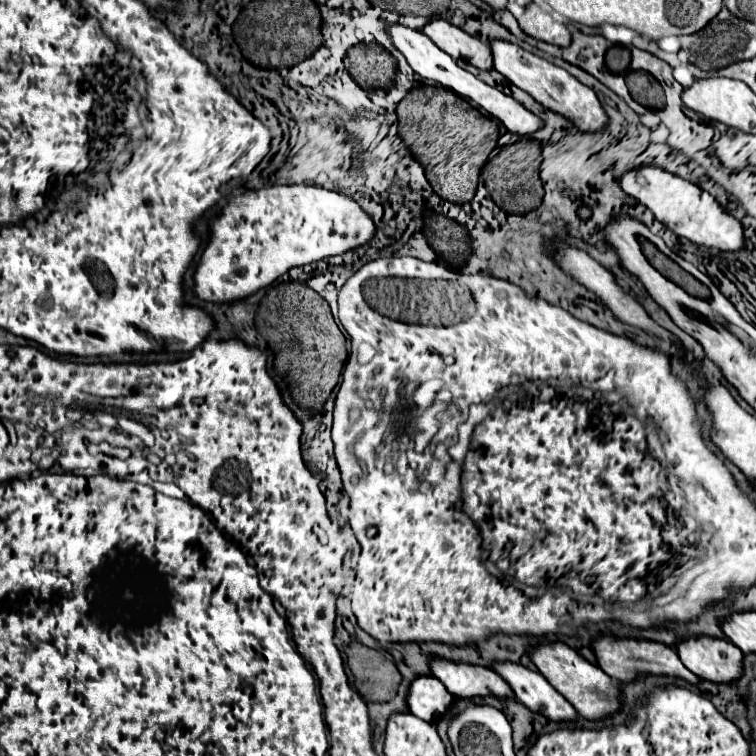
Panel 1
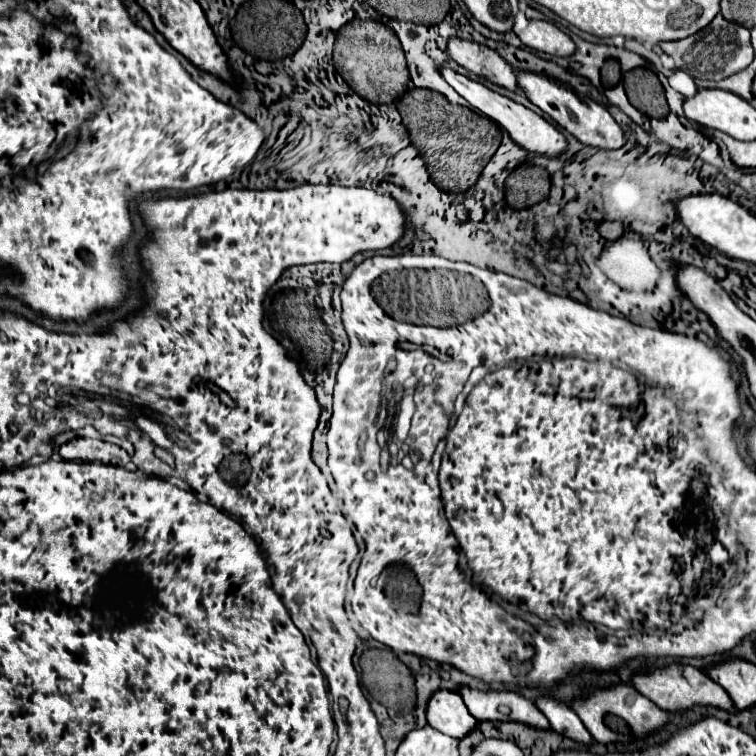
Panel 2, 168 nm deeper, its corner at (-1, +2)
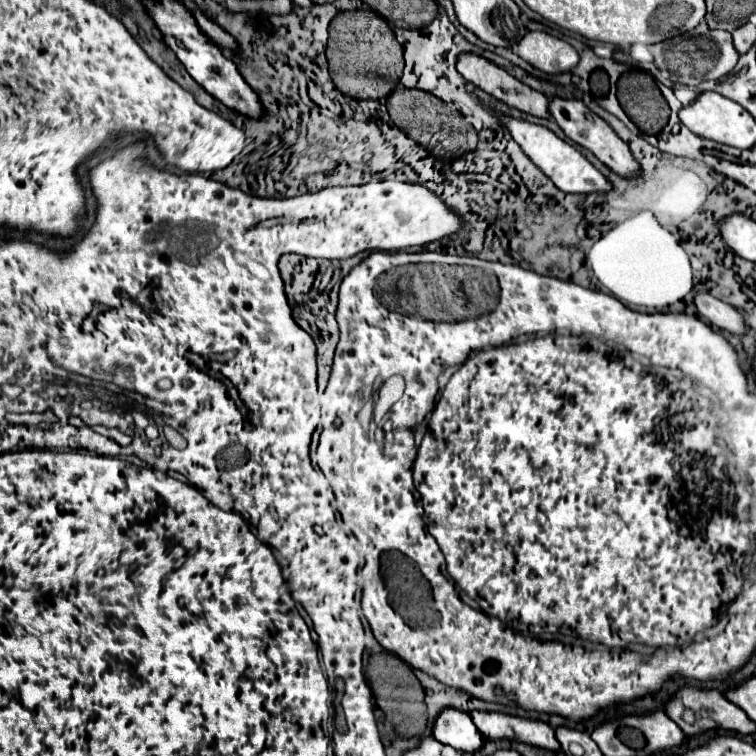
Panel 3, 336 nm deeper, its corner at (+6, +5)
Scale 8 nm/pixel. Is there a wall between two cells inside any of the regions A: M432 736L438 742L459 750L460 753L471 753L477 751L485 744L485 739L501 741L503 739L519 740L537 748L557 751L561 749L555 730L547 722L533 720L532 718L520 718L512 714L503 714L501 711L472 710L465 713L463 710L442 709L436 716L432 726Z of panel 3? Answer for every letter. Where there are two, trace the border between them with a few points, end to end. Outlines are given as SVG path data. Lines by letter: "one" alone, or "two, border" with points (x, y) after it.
A: two, border (470, 712), (469, 717), (471, 721), (485, 738)

